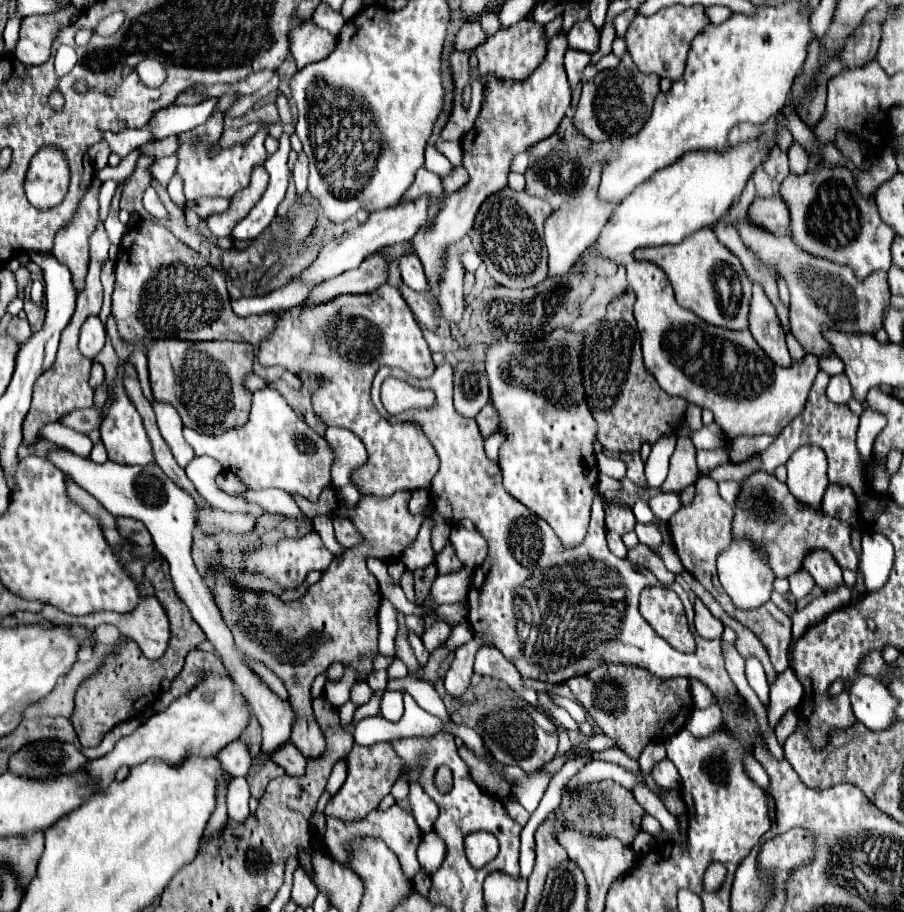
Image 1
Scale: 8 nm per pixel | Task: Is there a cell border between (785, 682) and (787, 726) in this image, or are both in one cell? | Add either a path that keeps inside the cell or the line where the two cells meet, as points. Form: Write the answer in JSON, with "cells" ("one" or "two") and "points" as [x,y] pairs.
{"cells":"two","points":[[774,729],[774,727],[776,727],[776,725],[780,722],[782,715],[785,715],[788,711],[798,709]]}

